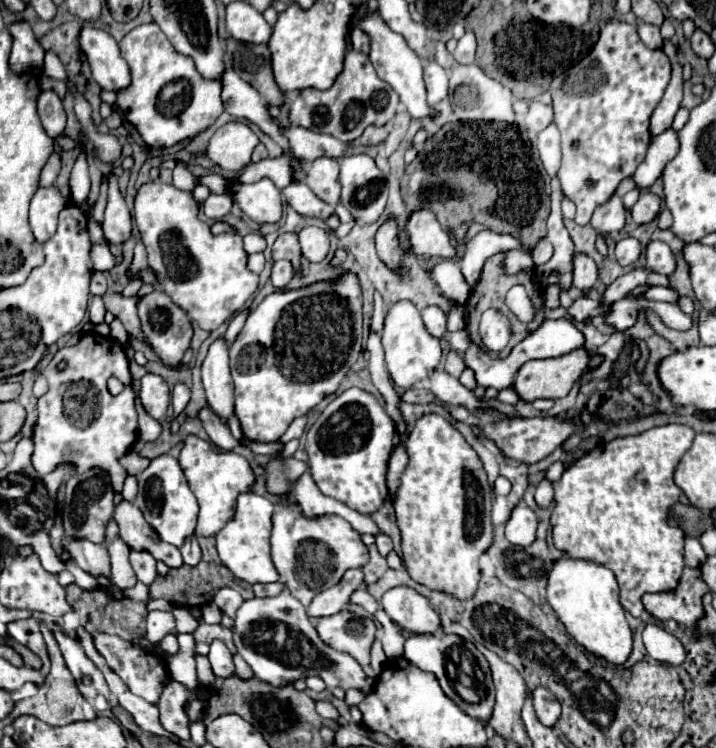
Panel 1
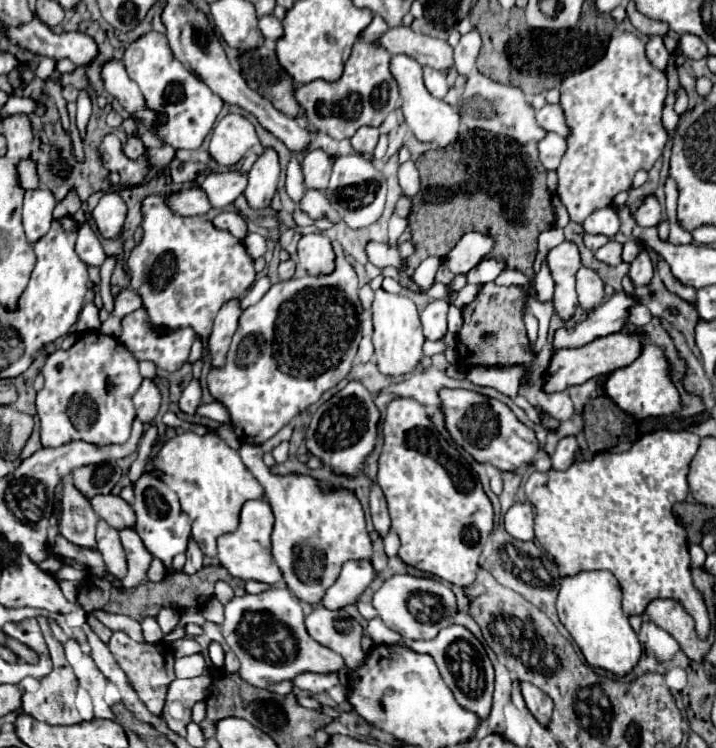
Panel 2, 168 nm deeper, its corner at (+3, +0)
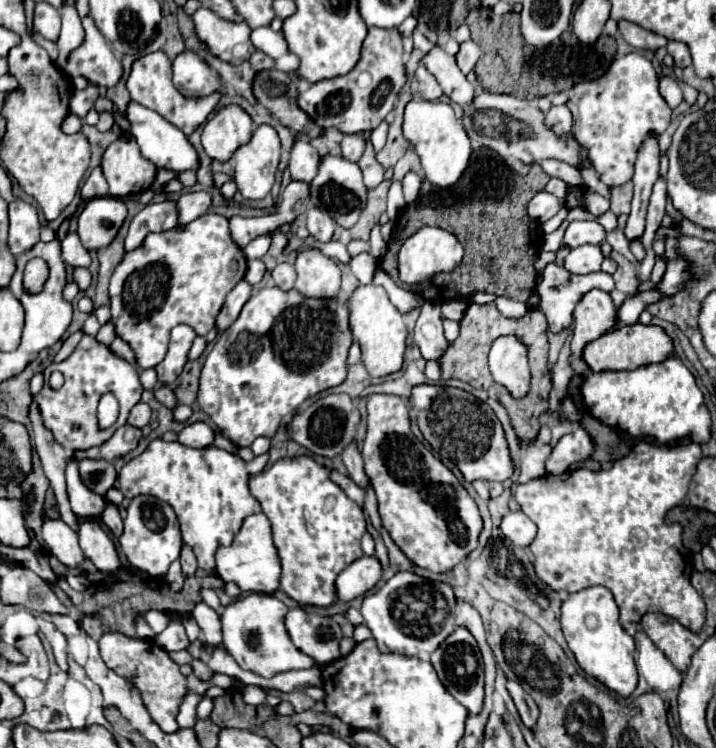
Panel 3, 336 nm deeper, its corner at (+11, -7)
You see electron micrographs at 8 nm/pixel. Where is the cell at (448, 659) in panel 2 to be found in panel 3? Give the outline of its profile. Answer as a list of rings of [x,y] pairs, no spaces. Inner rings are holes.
[[[455,628],[453,636],[449,636],[449,640],[445,640],[445,644],[441,644],[441,648],[437,648],[429,662],[433,664],[435,672],[439,674],[439,680],[445,684],[447,692],[459,702],[463,704],[471,716],[477,716],[477,712],[481,712],[483,708],[483,660],[481,660],[481,652],[477,648],[475,638],[471,636],[471,632],[467,628]]]

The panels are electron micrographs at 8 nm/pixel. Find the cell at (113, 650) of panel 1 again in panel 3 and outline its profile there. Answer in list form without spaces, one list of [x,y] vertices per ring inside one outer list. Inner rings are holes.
[[[105,632],[103,638],[99,640],[99,650],[103,662],[117,672],[117,676],[125,678],[141,696],[151,720],[163,730],[163,732],[175,732],[179,730],[177,726],[177,712],[179,704],[185,696],[187,690],[187,680],[181,676],[179,666],[169,658],[169,654],[157,646],[153,640],[139,640],[139,638],[129,638],[119,632]]]

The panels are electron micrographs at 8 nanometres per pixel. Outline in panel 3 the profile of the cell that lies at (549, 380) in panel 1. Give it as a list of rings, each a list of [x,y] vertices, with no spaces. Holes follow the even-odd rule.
[[[637,322],[633,326],[607,332],[605,336],[599,336],[597,340],[589,342],[583,348],[583,360],[591,372],[621,372],[621,370],[635,370],[643,364],[661,362],[671,356],[671,350],[673,350],[671,338],[663,332],[663,328],[643,326]]]

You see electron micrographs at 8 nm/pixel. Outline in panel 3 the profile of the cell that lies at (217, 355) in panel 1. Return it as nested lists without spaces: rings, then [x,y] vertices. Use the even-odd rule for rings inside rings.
[[[241,280],[241,282],[227,294],[225,304],[223,304],[223,308],[221,308],[221,312],[217,314],[217,320],[215,320],[215,326],[217,326],[219,332],[225,332],[225,330],[237,320],[243,304],[249,300],[249,296],[251,296],[251,286],[249,286],[245,280]]]

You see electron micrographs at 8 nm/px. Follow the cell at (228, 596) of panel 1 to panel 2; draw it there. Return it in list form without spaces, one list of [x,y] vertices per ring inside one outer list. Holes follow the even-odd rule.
[[[219,581],[219,583],[215,585],[215,597],[225,605],[225,603],[229,603],[235,595],[233,595],[233,589],[231,589],[225,581]]]

